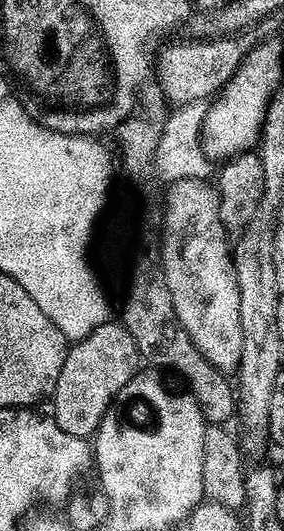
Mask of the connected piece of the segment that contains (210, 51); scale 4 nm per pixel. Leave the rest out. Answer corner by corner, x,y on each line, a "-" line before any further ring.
241,31
236,35
214,35
210,41
189,41
186,45
171,46
162,55
160,52
155,68
162,94
166,98
169,96
177,107
216,98
253,48
255,38
251,33

